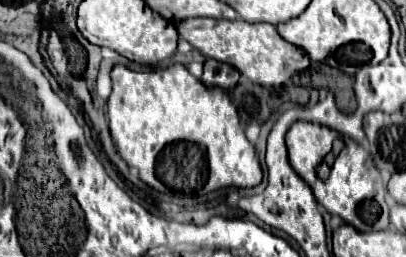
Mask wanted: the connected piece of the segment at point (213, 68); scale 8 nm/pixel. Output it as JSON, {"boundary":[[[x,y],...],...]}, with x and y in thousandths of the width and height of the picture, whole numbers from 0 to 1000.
{"boundary":[[[510,233],[505,241],[505,280],[495,319],[510,342],[549,342],[549,350],[569,350],[589,311],[589,280],[549,241],[534,233]]]}

